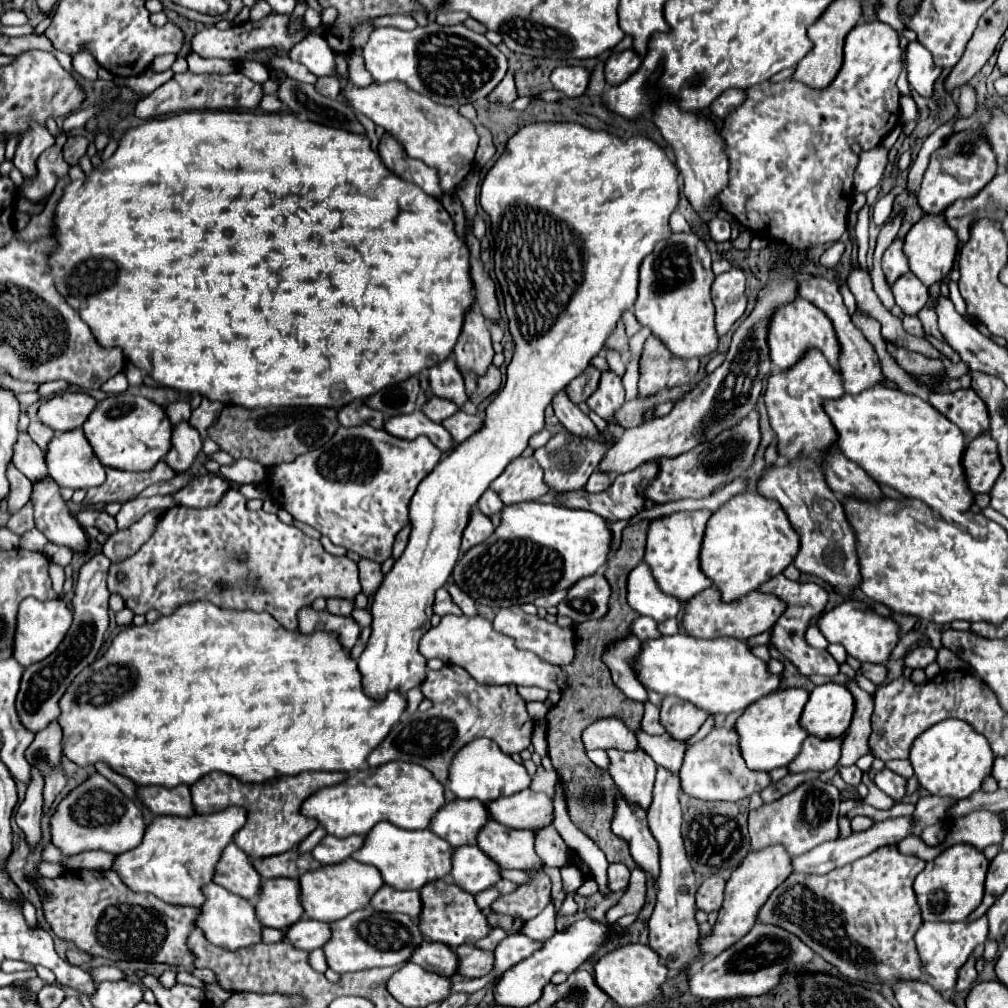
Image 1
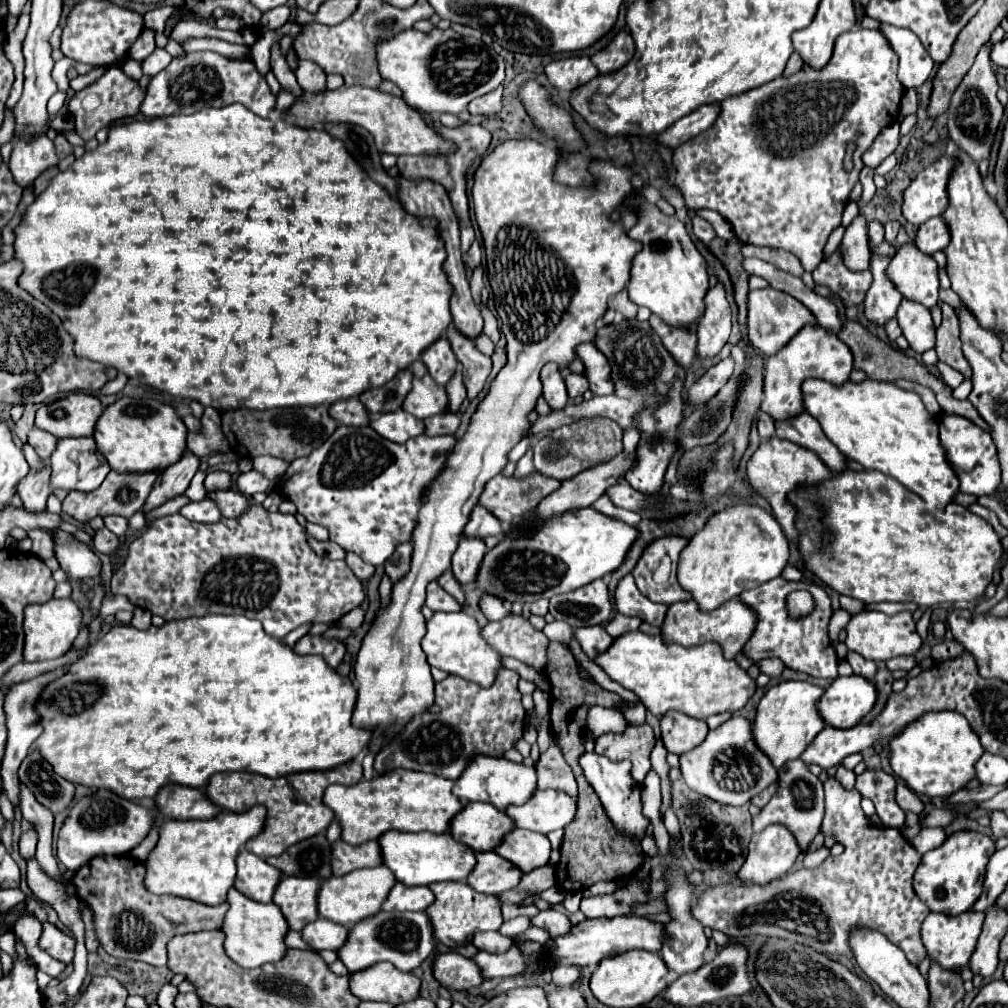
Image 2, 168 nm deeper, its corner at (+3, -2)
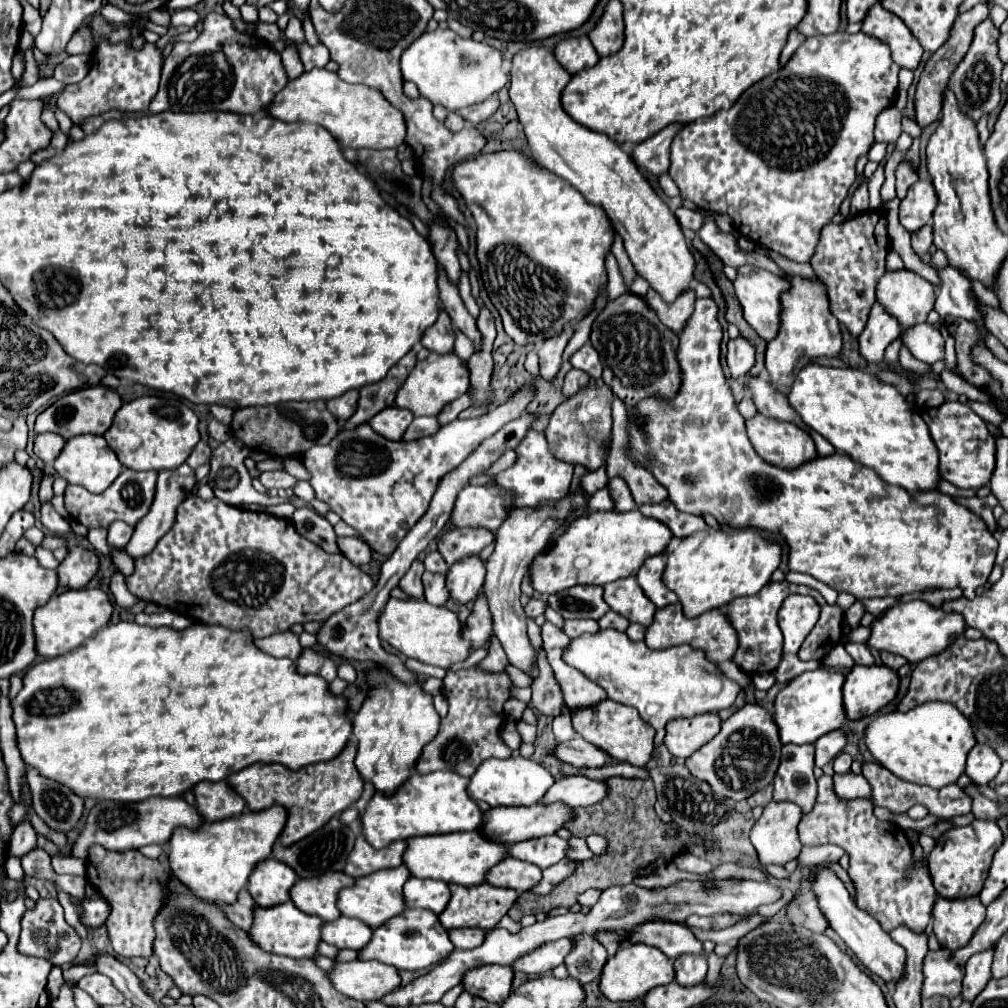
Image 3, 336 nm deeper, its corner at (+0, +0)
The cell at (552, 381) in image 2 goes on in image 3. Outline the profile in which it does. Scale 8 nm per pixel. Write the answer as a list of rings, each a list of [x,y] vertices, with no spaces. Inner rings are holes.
[[[566,325],[564,331],[558,337],[546,339],[542,343],[542,347],[538,349],[538,357],[540,357],[540,377],[548,383],[552,383],[560,371],[562,365],[562,353],[564,347],[568,343],[568,339],[572,337],[572,327]]]

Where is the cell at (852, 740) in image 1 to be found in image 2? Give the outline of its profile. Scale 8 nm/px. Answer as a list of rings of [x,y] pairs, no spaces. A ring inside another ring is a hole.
[[[839,765],[837,767],[837,781],[845,787],[845,789],[853,789],[855,787],[855,773],[853,771],[849,771],[849,769],[845,769],[843,765]]]

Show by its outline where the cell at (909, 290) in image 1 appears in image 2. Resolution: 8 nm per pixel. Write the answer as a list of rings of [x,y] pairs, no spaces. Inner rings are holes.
[[[903,299],[897,311],[897,323],[915,353],[923,355],[935,347],[935,325],[927,307],[917,307],[917,303]]]

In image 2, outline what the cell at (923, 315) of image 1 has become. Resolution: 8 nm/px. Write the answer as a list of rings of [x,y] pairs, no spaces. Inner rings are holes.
[[[941,305],[943,309],[943,323],[937,329],[937,355],[943,363],[957,369],[965,379],[969,379],[969,363],[965,363],[965,357],[961,353],[961,339],[959,339],[959,323],[957,315],[951,305]]]

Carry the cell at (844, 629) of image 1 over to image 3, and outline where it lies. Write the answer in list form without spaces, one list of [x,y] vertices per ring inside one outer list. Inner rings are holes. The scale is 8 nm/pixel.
[[[924,601],[898,603],[888,609],[884,615],[876,617],[870,625],[870,637],[866,645],[876,651],[890,651],[906,657],[910,663],[918,663],[930,655],[944,651],[950,645],[952,635],[960,635],[966,629],[964,619],[958,613],[944,613],[942,609],[934,609]]]

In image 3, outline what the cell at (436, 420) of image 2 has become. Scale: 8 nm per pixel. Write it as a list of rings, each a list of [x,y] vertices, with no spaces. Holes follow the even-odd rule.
[[[416,417],[412,421],[412,425],[408,427],[408,431],[404,433],[404,441],[412,441],[412,439],[420,439],[426,435],[432,435],[440,429],[440,421],[438,417]]]

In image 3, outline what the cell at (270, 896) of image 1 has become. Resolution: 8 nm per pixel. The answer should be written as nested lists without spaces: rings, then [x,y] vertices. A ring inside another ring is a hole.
[[[328,871],[320,877],[298,879],[296,885],[290,889],[290,897],[302,913],[316,915],[324,921],[332,921],[340,917],[340,911],[336,909],[338,891],[352,883],[354,879],[348,877],[346,873]]]

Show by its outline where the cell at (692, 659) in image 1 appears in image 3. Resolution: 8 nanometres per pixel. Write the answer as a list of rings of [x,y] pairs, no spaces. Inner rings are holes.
[[[606,629],[596,635],[572,639],[564,653],[564,661],[598,683],[608,693],[608,699],[636,707],[640,717],[656,729],[652,759],[660,757],[658,747],[664,739],[664,725],[670,719],[718,713],[732,707],[742,691],[736,681],[726,679],[716,663],[706,659],[702,649],[692,649],[690,645],[650,649],[644,641],[632,641],[618,629]]]

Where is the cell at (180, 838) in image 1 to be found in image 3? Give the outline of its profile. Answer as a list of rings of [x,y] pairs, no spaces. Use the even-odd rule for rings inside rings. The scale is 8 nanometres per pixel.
[[[272,805],[262,811],[242,811],[240,815],[232,817],[232,819],[202,823],[198,829],[180,827],[180,829],[176,829],[176,833],[172,833],[172,837],[168,841],[170,871],[196,897],[206,899],[206,901],[214,901],[214,903],[234,903],[238,891],[246,887],[250,871],[256,867],[256,863],[264,861],[270,855],[272,845],[276,843],[280,831],[284,829],[284,823],[286,823],[286,809],[280,805]]]

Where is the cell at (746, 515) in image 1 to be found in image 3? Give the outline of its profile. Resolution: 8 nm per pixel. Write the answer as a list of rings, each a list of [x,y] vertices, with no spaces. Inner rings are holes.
[[[710,529],[682,539],[678,549],[668,555],[664,583],[678,595],[684,615],[698,617],[710,609],[728,605],[736,597],[758,593],[770,581],[780,561],[782,545],[772,537],[762,537],[754,529],[736,529],[734,533]]]

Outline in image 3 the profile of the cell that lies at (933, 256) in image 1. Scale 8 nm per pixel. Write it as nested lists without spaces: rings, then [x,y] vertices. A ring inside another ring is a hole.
[[[910,269],[888,271],[880,277],[876,287],[876,299],[892,313],[902,329],[916,323],[924,323],[934,309],[936,293],[930,281]]]

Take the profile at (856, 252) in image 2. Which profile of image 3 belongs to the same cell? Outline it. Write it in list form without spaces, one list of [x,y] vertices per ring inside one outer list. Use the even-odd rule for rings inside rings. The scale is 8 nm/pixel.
[[[860,183],[860,187],[856,189],[854,197],[852,197],[852,209],[850,209],[850,217],[856,217],[860,213],[868,211],[868,187],[866,183]]]

